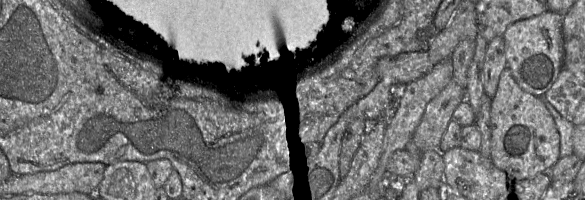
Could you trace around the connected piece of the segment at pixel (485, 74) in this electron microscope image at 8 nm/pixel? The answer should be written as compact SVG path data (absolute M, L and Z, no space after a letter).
M497 36L487 43L481 81L484 93L493 98L502 71L507 67L503 36Z

